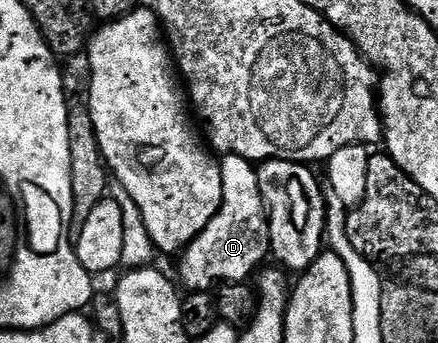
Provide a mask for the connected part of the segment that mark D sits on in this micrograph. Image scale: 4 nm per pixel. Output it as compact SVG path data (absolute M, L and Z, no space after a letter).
M227 155L222 164L222 208L181 252L177 278L187 292L209 292L223 283L244 283L263 266L270 250L270 217L260 193L258 167L244 157Z

